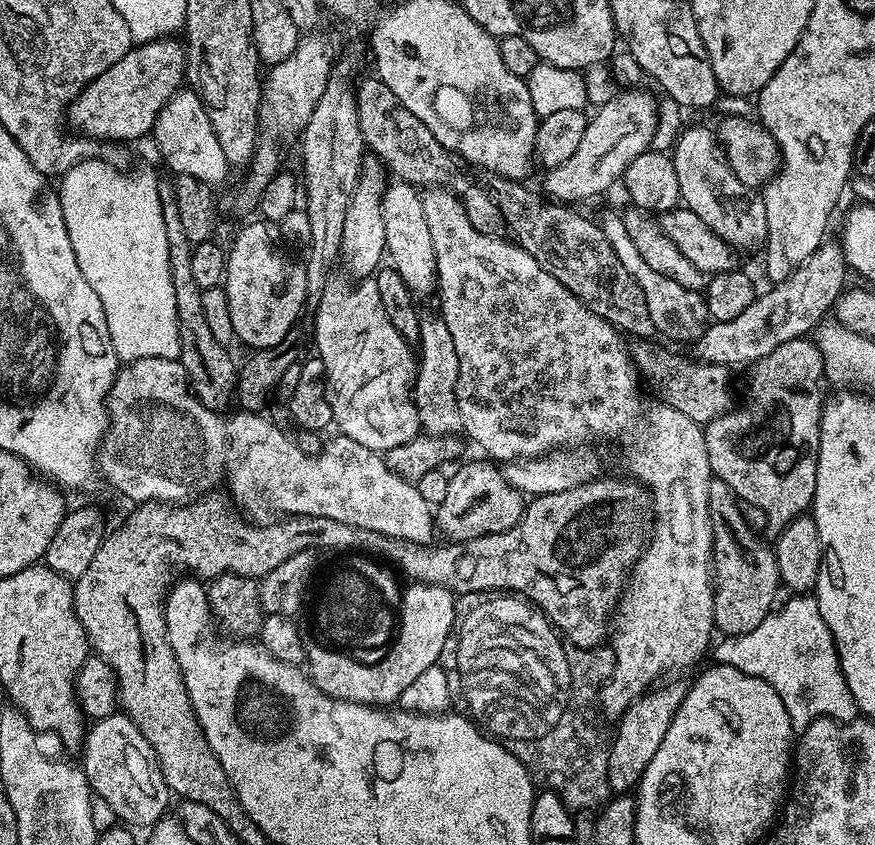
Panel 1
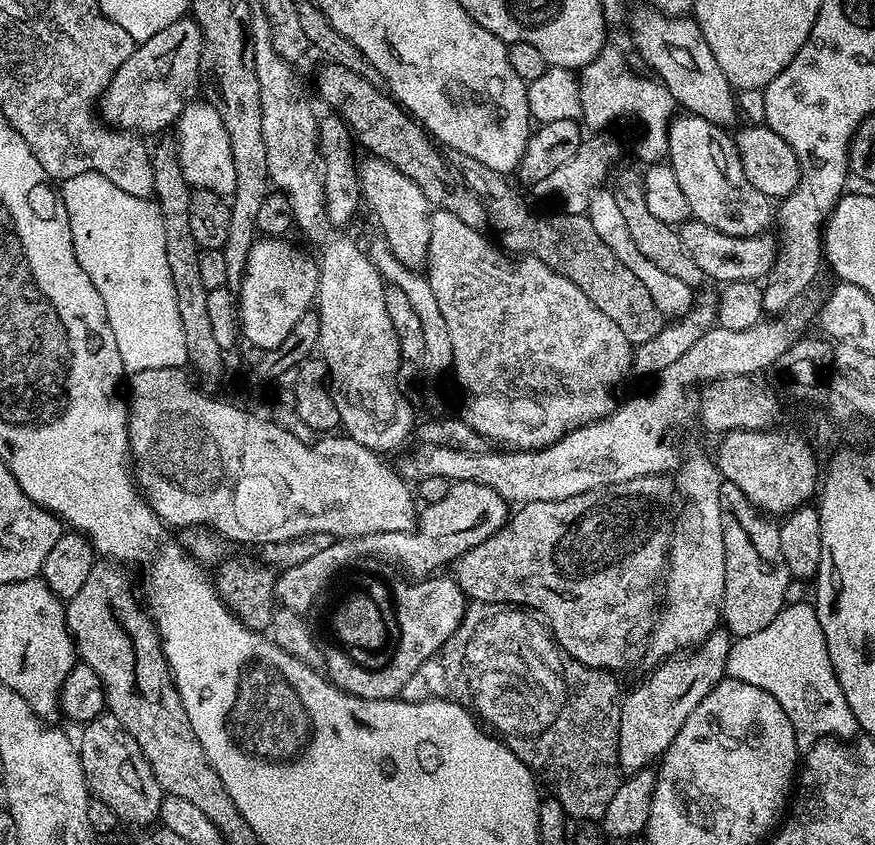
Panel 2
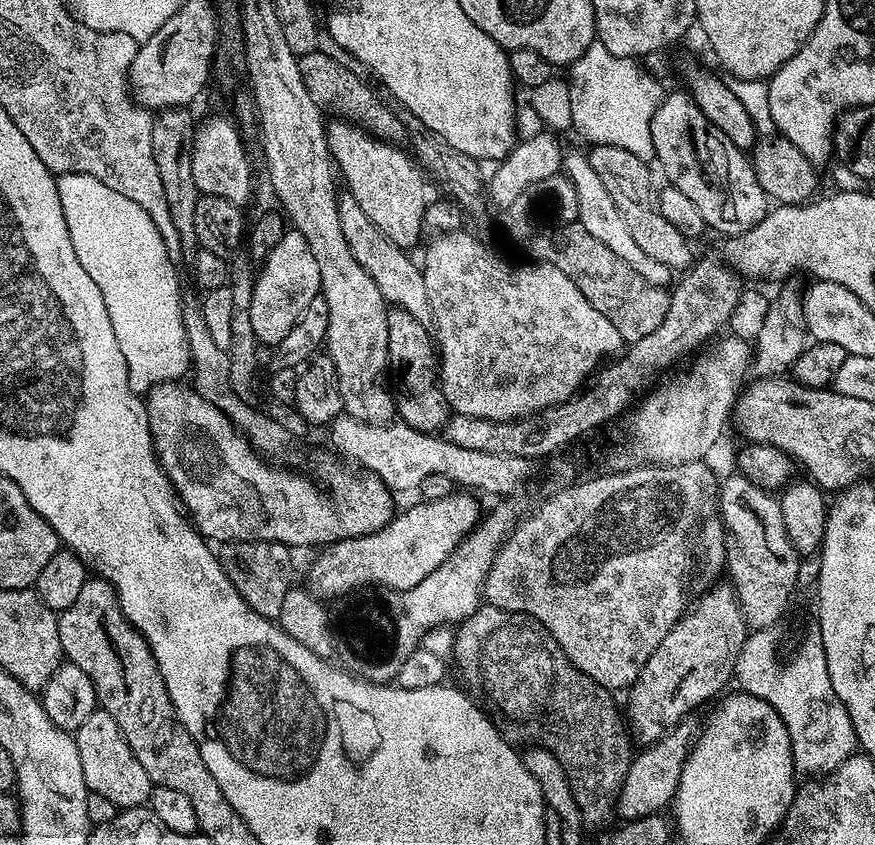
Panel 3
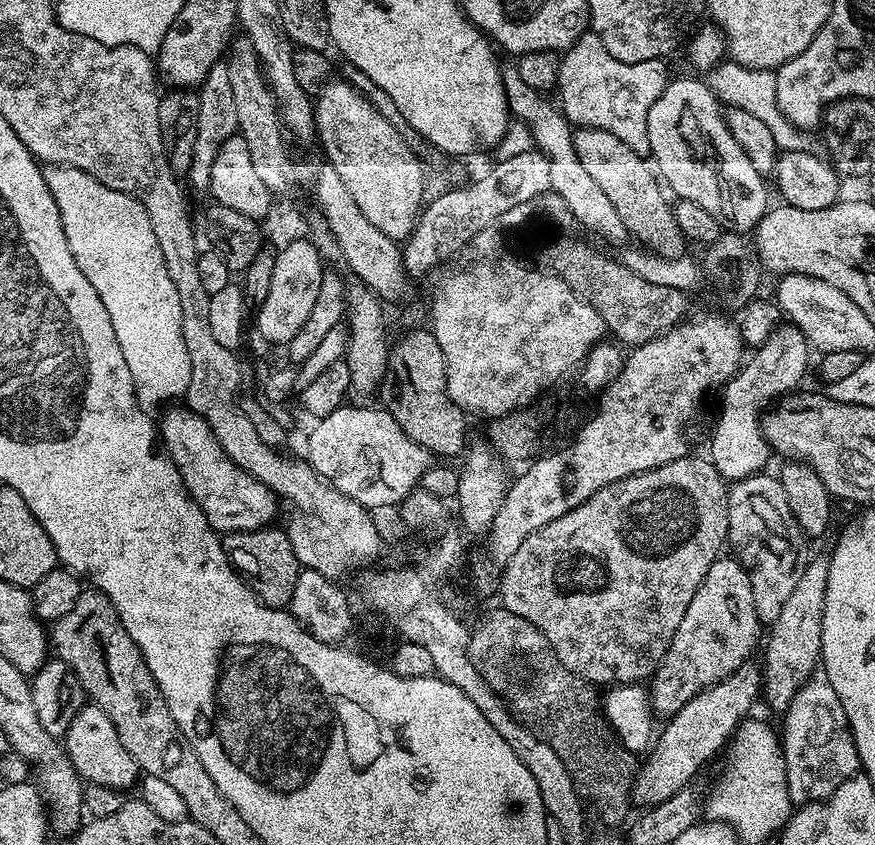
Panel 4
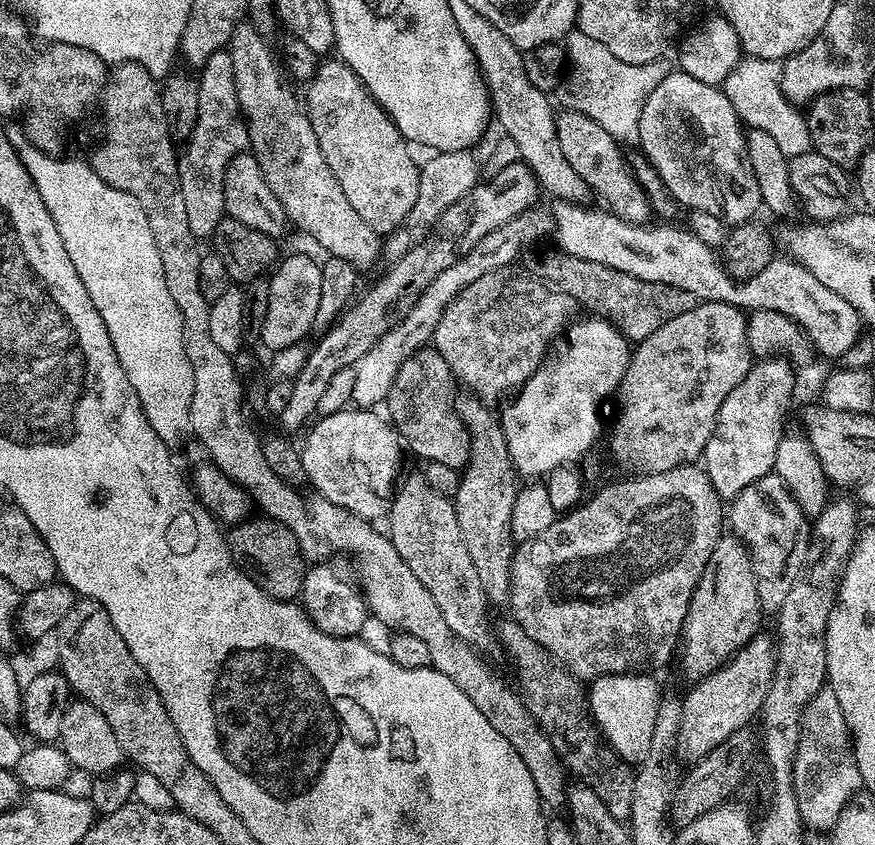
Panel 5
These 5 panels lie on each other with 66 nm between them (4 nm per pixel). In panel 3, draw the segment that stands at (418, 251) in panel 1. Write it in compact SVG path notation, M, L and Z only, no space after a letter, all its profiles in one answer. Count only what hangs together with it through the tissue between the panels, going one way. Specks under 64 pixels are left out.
M336 118L327 125L328 149L332 151L332 159L339 175L348 183L346 188L347 195L362 206L362 210L394 242L399 248L412 250L412 247L420 240L420 235L426 232L424 222L424 212L428 209L429 197L424 197L424 178L425 173L417 166L417 163L409 156L409 153L403 152L400 146L387 140L377 140L370 132L364 131L363 128L357 128L355 124L343 119Z

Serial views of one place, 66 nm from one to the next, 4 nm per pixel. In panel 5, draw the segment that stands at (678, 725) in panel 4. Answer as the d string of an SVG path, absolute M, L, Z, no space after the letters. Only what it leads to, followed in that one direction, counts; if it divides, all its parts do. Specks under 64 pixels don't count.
M757 634L746 646L739 648L720 668L714 669L709 676L697 679L696 684L688 692L688 697L683 697L682 703L684 713L682 714L682 722L680 723L680 742L679 751L684 752L691 758L699 758L705 756L710 750L714 750L714 746L722 746L722 742L726 742L726 738L730 738L730 734L734 734L738 730L749 727L753 722L752 719L761 715L764 703L766 702L766 694L770 690L770 682L774 678L774 670L776 669L776 640L771 635Z

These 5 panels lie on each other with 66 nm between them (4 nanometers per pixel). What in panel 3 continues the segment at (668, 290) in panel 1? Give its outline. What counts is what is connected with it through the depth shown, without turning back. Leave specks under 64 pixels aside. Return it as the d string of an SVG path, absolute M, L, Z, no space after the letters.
M569 151L564 157L562 168L568 177L568 181L571 182L576 191L578 222L589 234L594 234L594 238L598 238L598 242L602 242L605 246L610 246L610 250L614 250L614 254L618 254L618 258L622 258L630 267L638 270L638 274L642 274L642 278L646 278L646 282L650 282L659 288L667 289L674 280L672 269L662 266L662 262L654 262L654 258L650 258L634 243L634 237L630 235L630 230L626 227L622 213L618 210L618 206L614 206L614 202L610 199L610 194L606 190L606 185L602 182L602 178L598 174L594 174L587 155L583 151Z

